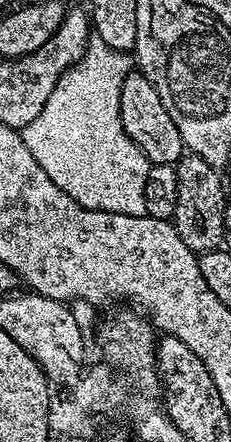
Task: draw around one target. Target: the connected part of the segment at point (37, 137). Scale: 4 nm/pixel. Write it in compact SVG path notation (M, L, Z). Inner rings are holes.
M90 37L84 54L47 96L43 112L20 135L31 156L39 160L39 168L71 200L99 212L139 216L145 213L144 184L151 164L127 136L119 116L119 92L130 72L128 53L108 47L99 37Z

